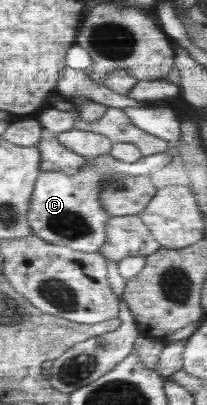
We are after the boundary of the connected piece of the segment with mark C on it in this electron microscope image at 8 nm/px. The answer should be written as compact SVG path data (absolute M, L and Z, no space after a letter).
M170 150L151 156L142 156L134 163L124 163L107 154L88 156L87 164L74 175L61 174L55 171L40 172L26 209L26 219L34 234L47 243L65 246L75 251L95 253L107 240L106 223L111 219L100 205L100 192L105 186L107 177L113 173L119 175L150 175L174 161L174 152Z

